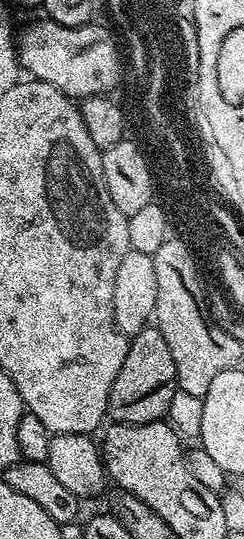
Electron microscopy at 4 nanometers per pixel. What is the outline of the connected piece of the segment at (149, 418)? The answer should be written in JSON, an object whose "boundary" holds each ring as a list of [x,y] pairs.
{"boundary":[[[147,325],[131,336],[126,361],[122,361],[122,369],[110,385],[107,418],[117,423],[159,423],[167,416],[177,390],[170,345],[155,325]]]}

